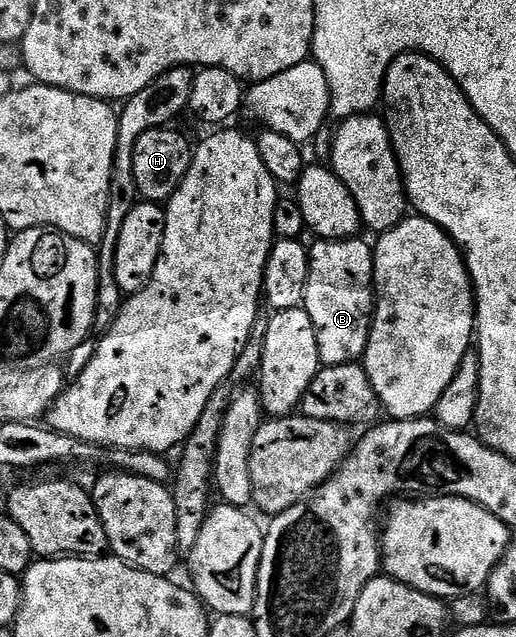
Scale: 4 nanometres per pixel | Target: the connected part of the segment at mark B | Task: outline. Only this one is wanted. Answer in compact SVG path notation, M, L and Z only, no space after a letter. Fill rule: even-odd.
M346 239L344 241L314 240L308 246L309 278L305 288L303 308L311 315L311 323L315 323L315 335L319 343L319 359L322 366L352 365L360 362L365 355L369 342L369 328L373 326L375 308L375 286L373 284L373 250L370 242L362 239Z

